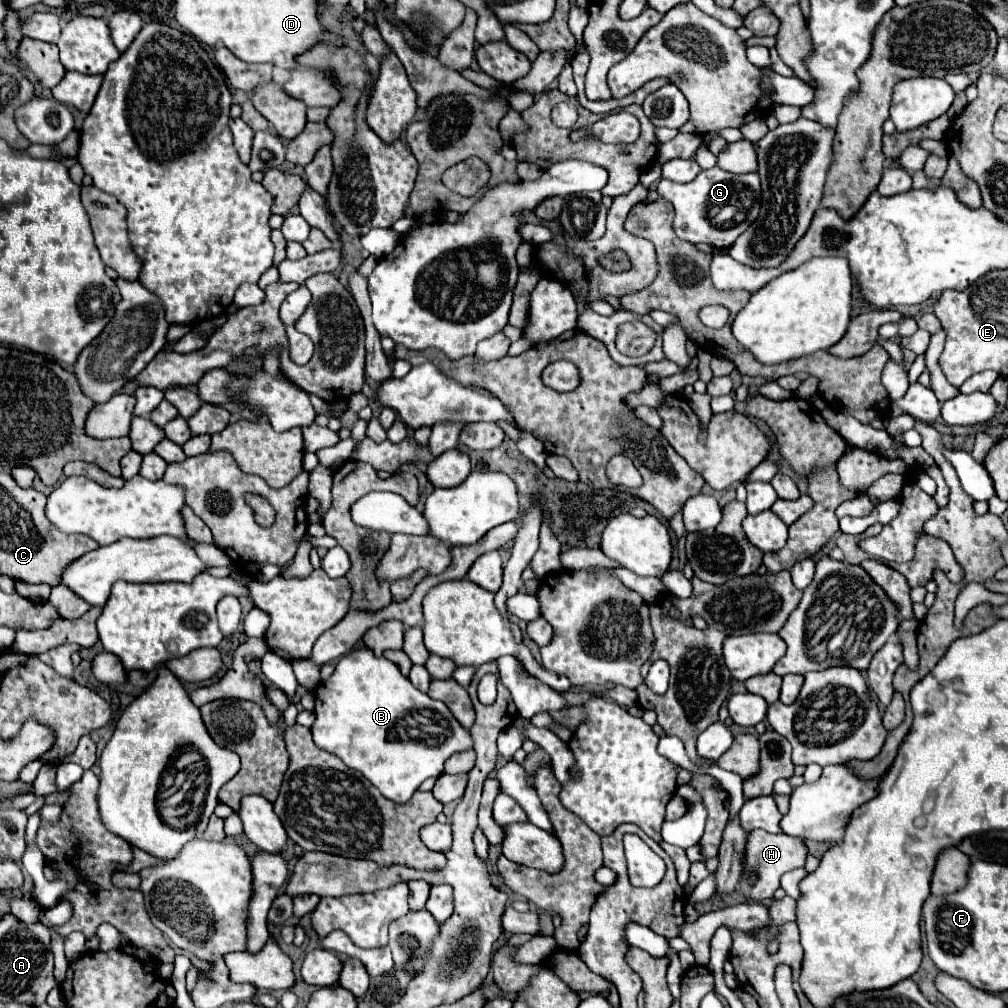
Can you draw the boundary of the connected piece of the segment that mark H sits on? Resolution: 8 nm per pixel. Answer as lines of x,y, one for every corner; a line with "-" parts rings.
763,830
751,832
751,836
747,840
747,854
745,854
745,866
743,868
755,870
757,882
753,886
739,884
739,892
745,894
747,898
753,898
753,900
773,898
775,890
779,888
779,878
789,870
803,868
805,858
807,858
807,848
805,848
803,840
799,840
799,838
791,838
791,836
785,836
785,834
767,834

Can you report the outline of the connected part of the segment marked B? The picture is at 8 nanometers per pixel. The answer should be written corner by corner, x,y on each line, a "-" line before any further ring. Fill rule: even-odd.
357,648
339,658
335,672
315,688
315,716
311,728
315,744
339,756
349,768
359,770
385,798
397,804
407,802
423,780
441,776
449,756
473,748
471,734
455,720
443,702
419,692
393,662
385,656
375,656
369,648
-
423,708
441,712
453,726
453,736
441,746
431,748
405,734
411,712

